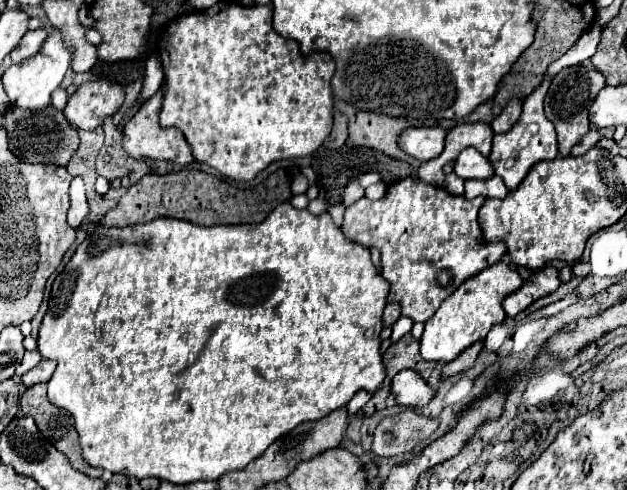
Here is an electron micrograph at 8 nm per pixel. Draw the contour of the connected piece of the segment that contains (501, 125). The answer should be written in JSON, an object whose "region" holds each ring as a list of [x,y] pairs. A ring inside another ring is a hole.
{"region":[[[510,99],[508,105],[502,109],[502,113],[490,123],[492,131],[494,133],[504,133],[504,131],[510,131],[512,125],[518,121],[522,113],[522,103],[518,103],[518,99]]]}

